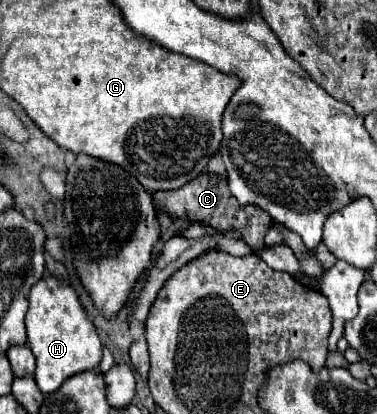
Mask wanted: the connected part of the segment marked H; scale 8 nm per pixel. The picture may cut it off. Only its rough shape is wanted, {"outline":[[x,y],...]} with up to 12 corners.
{"outline":[[72,286],[30,290],[28,346],[48,394],[100,364],[102,342]]}

